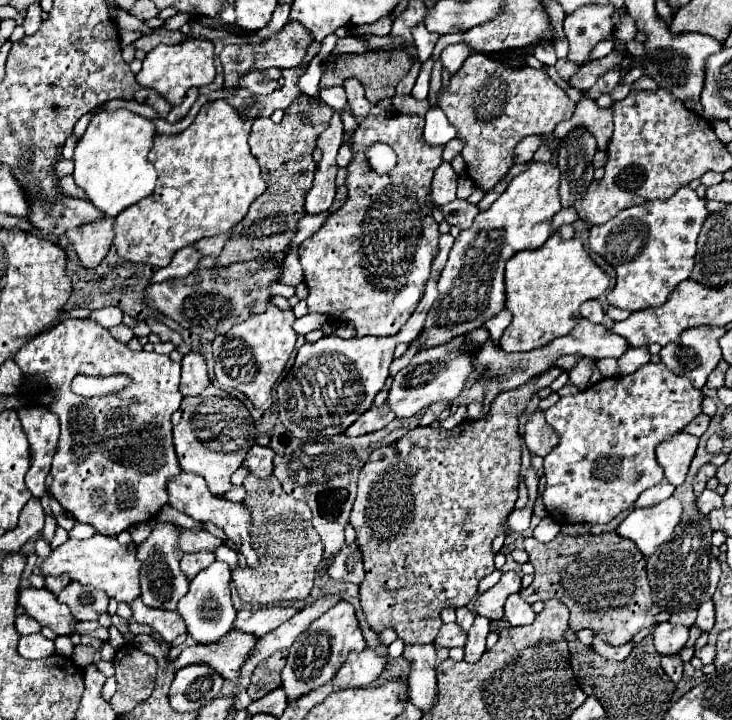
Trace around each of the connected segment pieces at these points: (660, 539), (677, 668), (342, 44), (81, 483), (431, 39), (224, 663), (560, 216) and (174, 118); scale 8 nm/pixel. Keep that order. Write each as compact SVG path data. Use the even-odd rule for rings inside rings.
M668 498L652 508L632 510L616 528L616 534L636 542L638 550L648 558L660 544L668 542L668 536L674 534L680 514L682 504L676 498Z
M662 656L662 668L670 676L672 682L678 682L682 678L682 660L680 656Z
M346 36L346 38L340 38L336 42L336 48L332 50L332 54L344 54L348 53L365 53L368 51L368 44L362 36Z
M62 320L60 324L56 324L56 328L52 326L50 330L34 336L32 340L28 340L18 352L16 352L16 364L20 366L22 370L22 376L26 380L30 380L32 384L42 384L40 388L32 386L32 390L24 390L22 396L34 404L38 404L38 396L42 396L42 392L52 392L54 394L54 400L50 404L46 404L48 410L52 410L58 418L60 418L60 442L58 442L58 450L54 454L54 462L52 462L52 476L54 476L54 482L50 486L50 492L52 496L60 502L60 506L72 516L76 518L78 522L86 522L86 524L92 524L96 528L98 534L104 534L104 536L118 536L120 532L124 532L126 528L134 526L134 524L140 524L140 522L146 522L146 520L152 520L158 510L168 502L168 492L166 492L166 484L172 476L178 476L182 470L180 470L180 464L178 464L178 458L176 458L176 452L174 452L174 442L172 442L172 422L170 422L170 416L180 408L180 402L182 402L182 394L178 390L178 384L180 384L180 364L178 362L172 362L168 356L164 354L156 354L156 352L132 352L126 344L118 342L116 338L112 338L112 334L90 322L90 320ZM79 374L86 376L110 376L114 374L132 374L132 386L128 386L126 390L122 392L116 392L116 394L106 394L106 396L100 396L100 398L84 398L84 396L78 396L74 392L70 392L70 380L74 376Z
M424 22L415 26L412 31L414 44L418 51L418 60L424 62L424 60L430 58L430 54L432 54L432 50L434 50L434 44L436 44L436 40L439 39L440 35L429 32Z
M232 630L216 644L210 644L210 646L194 644L182 650L182 654L168 664L166 672L174 674L180 668L186 668L188 664L208 664L208 668L216 668L216 672L220 672L224 680L236 680L240 666L244 664L244 658L254 644L256 644L256 638L252 638L252 634Z
M562 208L562 210L556 214L556 218L552 218L552 230L556 232L562 224L572 224L574 220L578 220L576 210L574 210L574 208Z
M190 88L188 92L186 92L186 96L184 96L184 100L182 100L182 104L178 104L178 106L172 106L172 110L168 112L168 116L166 116L166 120L170 122L170 124L174 124L174 122L178 122L178 120L182 120L186 114L188 114L188 110L190 110L190 106L194 104L194 100L196 100L196 96L198 96L198 90L196 88Z

